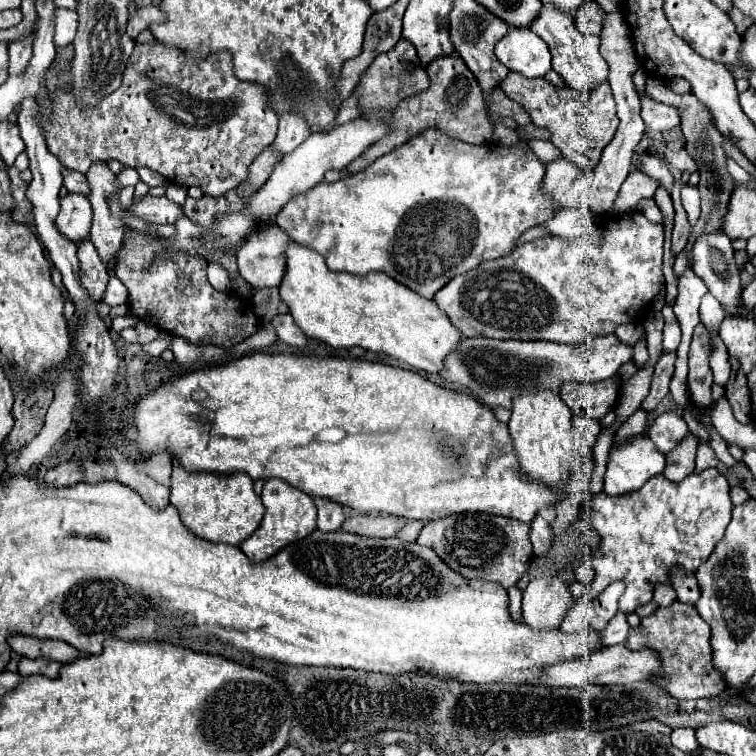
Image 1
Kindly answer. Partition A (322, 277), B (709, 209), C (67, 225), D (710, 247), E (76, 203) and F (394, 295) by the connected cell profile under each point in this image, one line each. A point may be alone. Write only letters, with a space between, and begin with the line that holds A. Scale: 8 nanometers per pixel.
A F
B
C E
D

